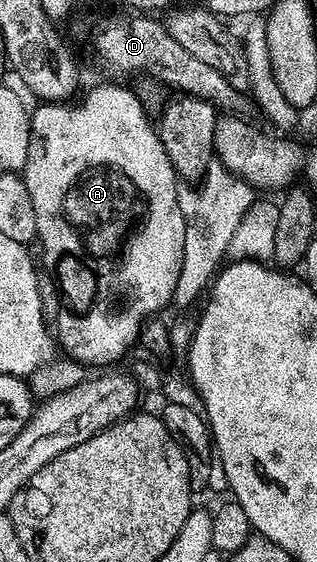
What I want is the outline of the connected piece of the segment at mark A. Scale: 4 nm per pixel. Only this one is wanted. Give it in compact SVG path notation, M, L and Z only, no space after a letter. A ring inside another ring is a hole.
M97 85L85 98L82 99L78 105L73 105L74 103L41 103L38 104L37 108L32 110L31 118L32 125L30 127L30 149L29 154L27 155L26 165L23 170L23 178L25 185L29 192L31 193L31 200L34 203L35 207L35 223L37 224L37 236L36 240L41 241L41 249L45 252L45 265L47 268L53 272L53 281L57 284L57 289L61 292L61 306L57 309L57 329L55 325L55 341L59 346L60 352L61 349L70 360L79 361L82 365L88 367L94 367L94 365L105 365L101 367L109 367L112 361L117 361L125 352L128 351L132 345L136 346L138 344L140 335L141 335L141 326L145 324L146 320L152 318L154 315L160 314L157 313L165 304L169 305L173 300L173 291L175 285L179 278L180 273L180 263L183 257L183 239L184 239L184 221L183 217L180 215L180 207L177 202L177 195L179 190L179 178L175 170L173 170L173 164L171 159L167 159L167 151L163 147L161 142L160 132L155 128L154 122L153 125L149 122L149 117L145 114L145 109L141 106L140 101L137 99L136 95L132 93L129 89L124 89L121 85Z

